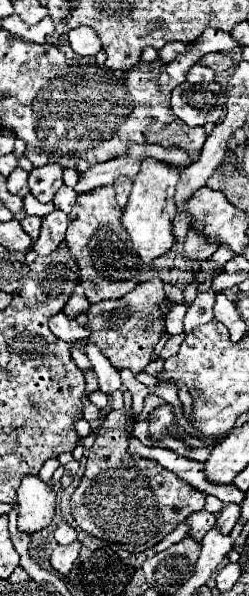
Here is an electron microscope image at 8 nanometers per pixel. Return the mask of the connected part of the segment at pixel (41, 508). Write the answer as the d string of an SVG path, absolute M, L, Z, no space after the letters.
M24 476L18 488L18 528L32 534L46 528L52 522L56 508L54 490L44 484L38 476Z

